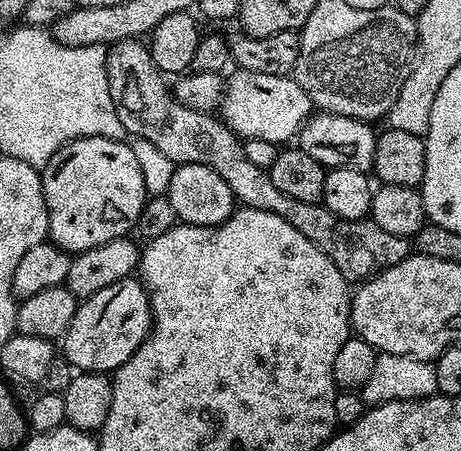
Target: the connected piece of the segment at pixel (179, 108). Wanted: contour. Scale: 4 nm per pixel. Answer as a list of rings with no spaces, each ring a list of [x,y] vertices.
[[[143,39],[123,40],[111,45],[108,48],[106,74],[114,110],[118,110],[118,119],[129,137],[158,146],[158,150],[162,150],[162,154],[166,154],[173,165],[210,166],[210,170],[217,172],[228,183],[237,205],[254,210],[270,210],[278,214],[278,218],[286,218],[294,230],[310,238],[310,242],[314,242],[314,246],[318,246],[318,250],[322,250],[322,254],[326,254],[326,258],[338,266],[345,280],[363,282],[390,270],[390,266],[398,266],[398,262],[409,256],[410,240],[407,236],[389,234],[370,218],[338,218],[323,203],[298,202],[298,198],[282,194],[282,190],[274,186],[274,178],[270,178],[268,169],[254,166],[254,162],[246,158],[244,140],[227,124],[211,112],[190,110],[190,106],[176,100],[170,84],[164,81],[167,80],[165,73],[154,66],[154,58]]]

